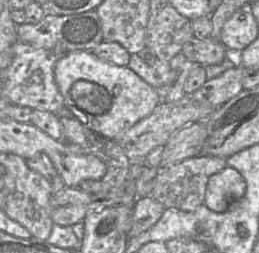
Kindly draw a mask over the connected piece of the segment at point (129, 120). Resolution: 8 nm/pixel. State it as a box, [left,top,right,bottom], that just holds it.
[54,50,161,140]

